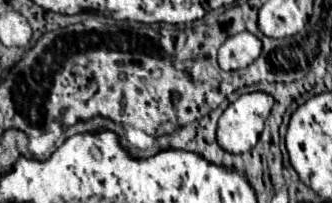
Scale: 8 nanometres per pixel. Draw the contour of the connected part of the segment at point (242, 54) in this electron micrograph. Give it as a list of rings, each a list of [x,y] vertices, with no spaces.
[[[243,31],[239,35],[229,37],[221,45],[217,61],[223,71],[235,71],[235,69],[245,69],[259,55],[261,55],[261,41],[249,31]]]

